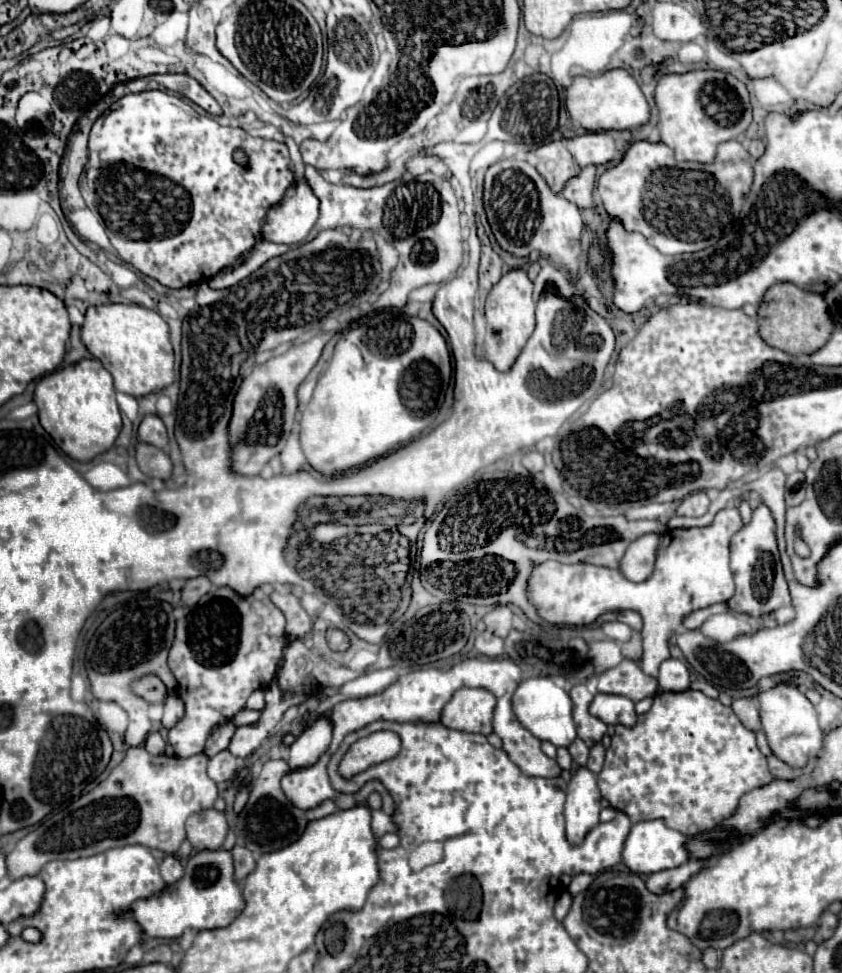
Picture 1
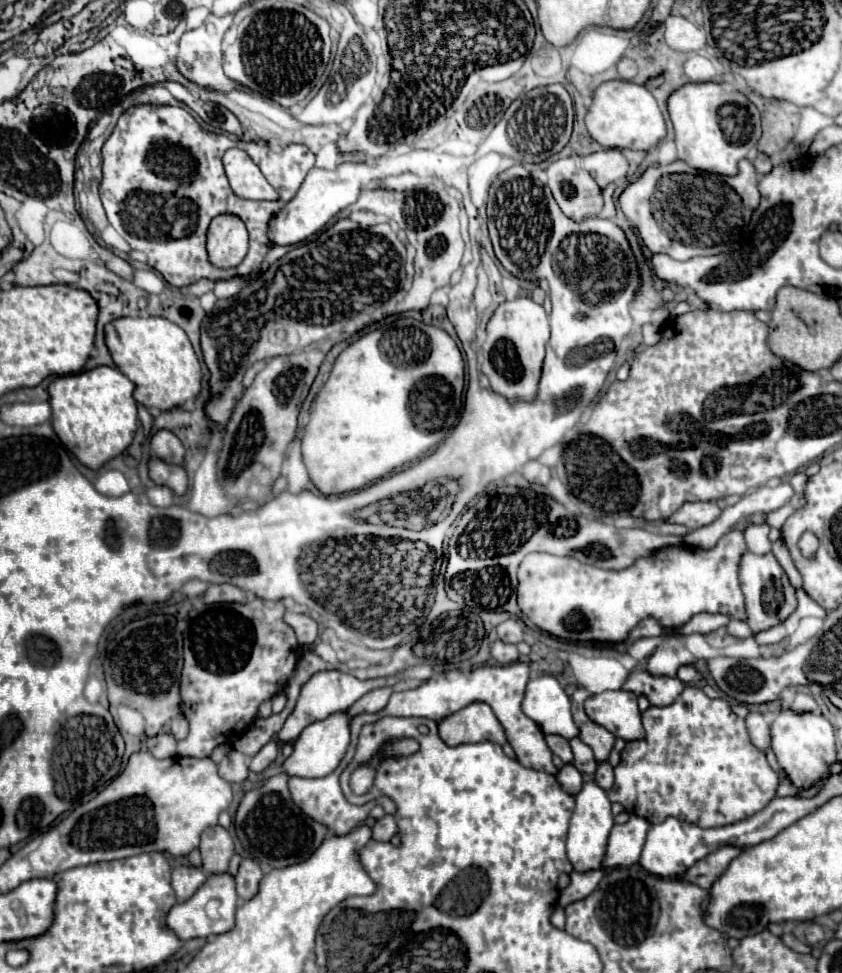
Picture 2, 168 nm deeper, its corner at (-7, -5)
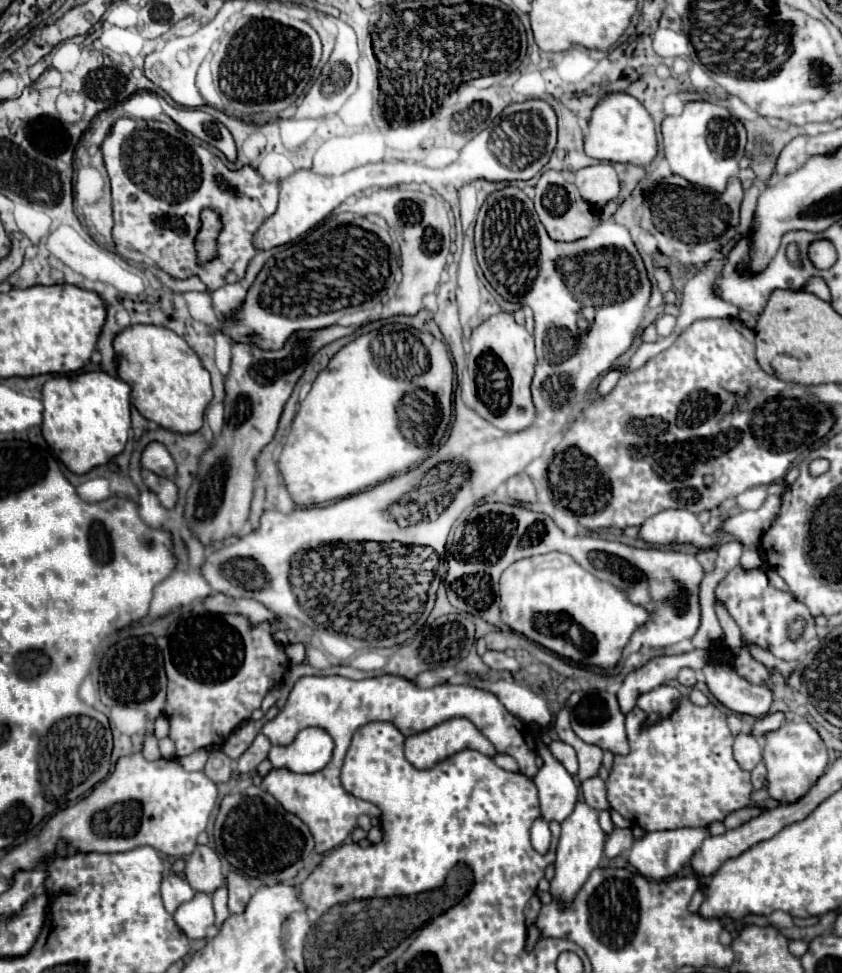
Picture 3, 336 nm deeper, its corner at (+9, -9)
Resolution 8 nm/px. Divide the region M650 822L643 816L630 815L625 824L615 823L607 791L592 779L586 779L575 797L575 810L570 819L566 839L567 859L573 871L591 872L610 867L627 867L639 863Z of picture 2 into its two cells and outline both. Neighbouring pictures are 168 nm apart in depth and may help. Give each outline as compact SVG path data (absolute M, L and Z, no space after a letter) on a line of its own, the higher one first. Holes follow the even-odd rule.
M586 779L580 793L576 794L575 810L570 819L566 839L567 859L573 871L585 873L604 868L608 838L614 825L615 815L607 791L602 790L592 779Z
M630 815L625 824L615 823L610 831L604 868L627 867L639 863L650 822L643 816Z

